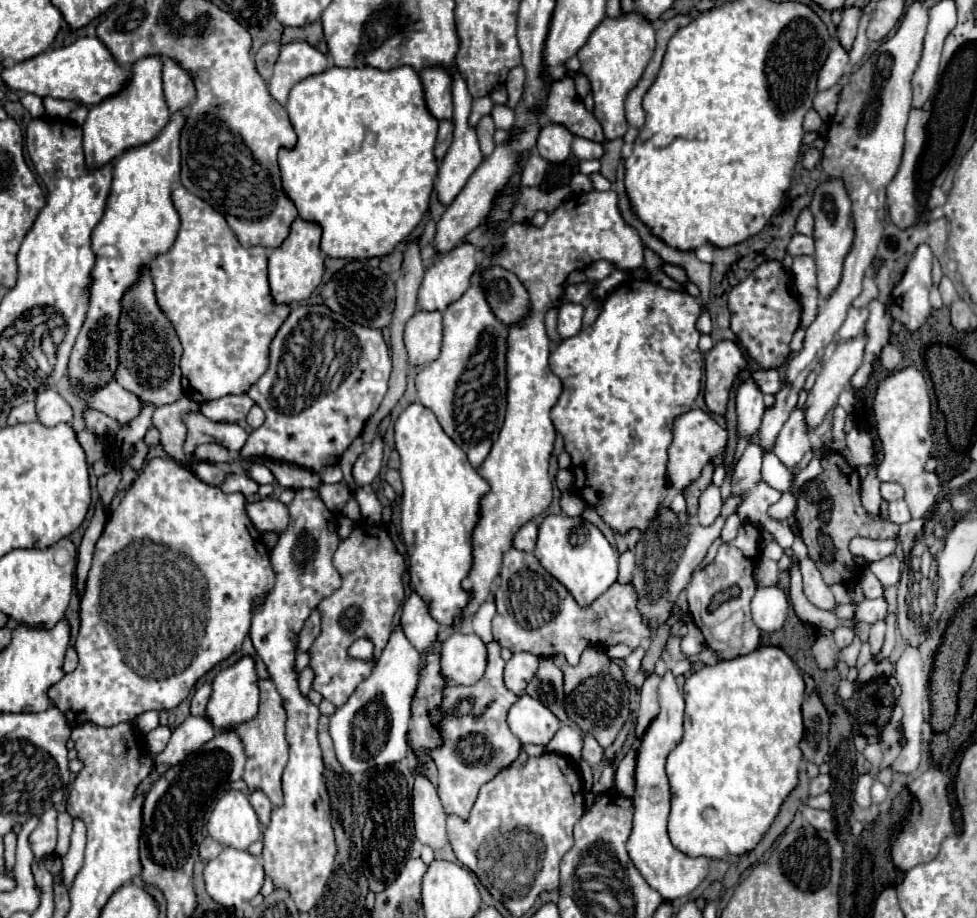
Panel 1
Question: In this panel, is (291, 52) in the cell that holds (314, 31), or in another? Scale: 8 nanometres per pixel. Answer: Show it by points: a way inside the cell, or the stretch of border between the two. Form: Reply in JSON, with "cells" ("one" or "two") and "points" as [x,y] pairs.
{"cells":"two","points":[[281,44],[286,45],[286,43],[293,43],[294,41],[305,41],[323,54],[327,54]]}

